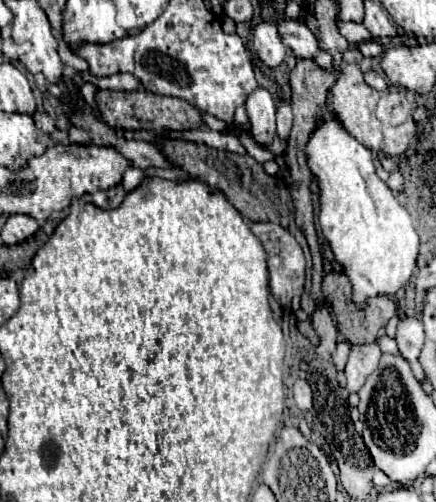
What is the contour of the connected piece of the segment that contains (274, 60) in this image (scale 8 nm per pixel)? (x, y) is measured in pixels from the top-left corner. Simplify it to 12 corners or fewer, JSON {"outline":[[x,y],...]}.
{"outline":[[271,21],[253,29],[253,49],[261,63],[279,67],[287,47]]}

